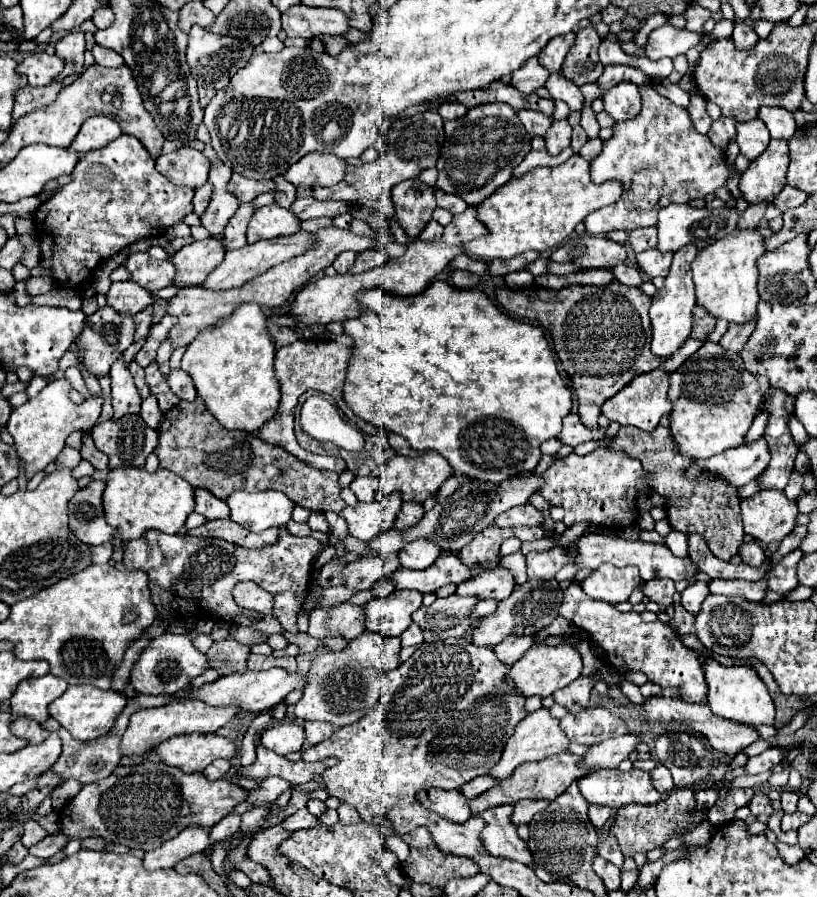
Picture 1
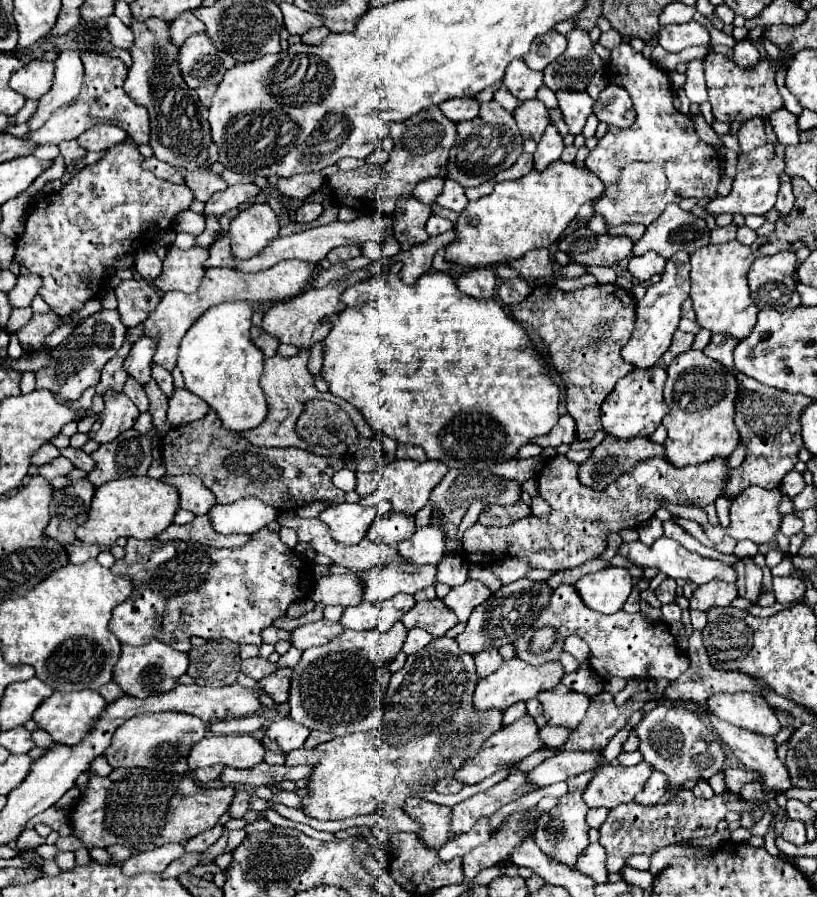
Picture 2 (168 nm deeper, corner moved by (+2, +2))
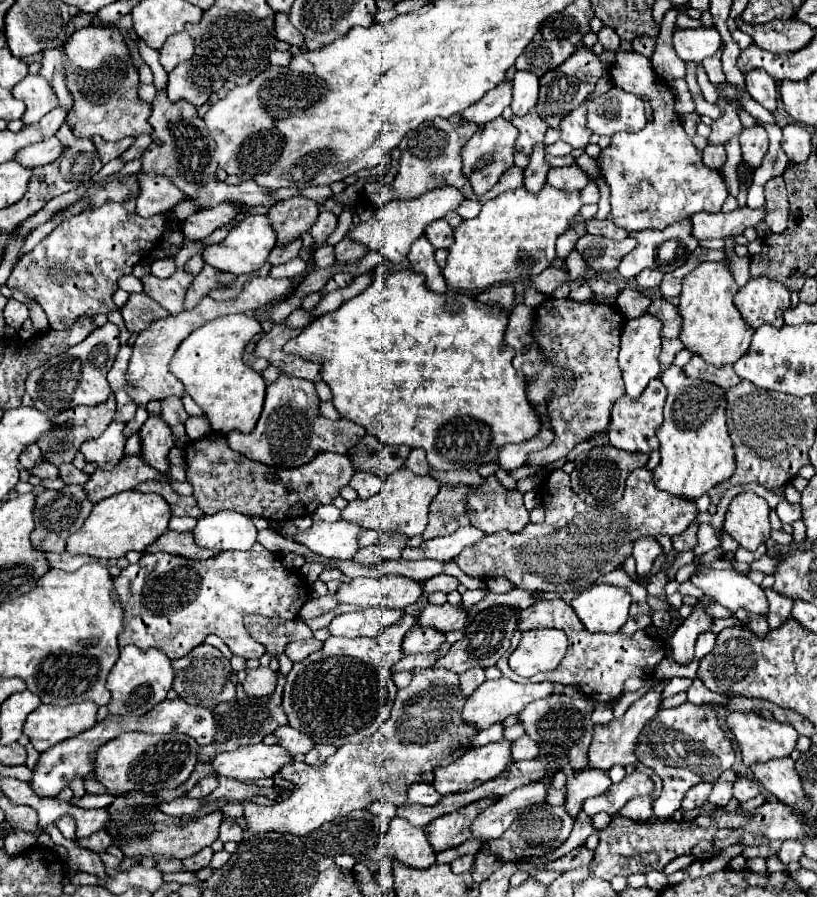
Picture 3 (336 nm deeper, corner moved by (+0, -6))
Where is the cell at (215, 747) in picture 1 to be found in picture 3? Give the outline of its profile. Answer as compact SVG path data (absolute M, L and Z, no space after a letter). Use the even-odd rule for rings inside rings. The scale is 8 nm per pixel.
M260 742L236 748L234 752L216 754L210 764L220 776L236 780L256 780L274 776L284 764L292 760L294 758L282 746L268 746Z

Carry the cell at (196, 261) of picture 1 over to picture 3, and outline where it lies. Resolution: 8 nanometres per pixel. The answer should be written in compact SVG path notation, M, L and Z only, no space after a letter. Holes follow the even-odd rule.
M176 270L174 276L164 278L164 280L148 274L142 278L142 284L144 284L144 292L152 300L156 300L170 314L178 314L184 310L184 296L186 296L186 290L192 284L192 280L194 280L194 276L190 276L188 272Z

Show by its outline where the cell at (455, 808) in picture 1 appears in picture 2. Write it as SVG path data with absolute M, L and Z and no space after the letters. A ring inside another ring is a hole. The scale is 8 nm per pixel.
M410 796L404 804L404 812L422 826L420 840L426 848L440 850L450 840L450 832L448 832L450 814L444 806L426 802L418 796Z

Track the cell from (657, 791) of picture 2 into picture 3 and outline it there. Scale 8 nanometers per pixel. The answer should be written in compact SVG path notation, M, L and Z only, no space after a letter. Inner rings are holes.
M642 796L642 798L630 800L630 804L626 804L620 810L620 814L626 816L626 818L630 818L630 820L648 822L652 818L652 796Z

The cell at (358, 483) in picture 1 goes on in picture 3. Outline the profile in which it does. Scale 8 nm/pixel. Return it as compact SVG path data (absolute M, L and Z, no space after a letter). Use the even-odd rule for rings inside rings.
M356 472L350 480L350 486L358 492L358 498L366 500L380 492L382 480L378 476L370 476L370 472Z

